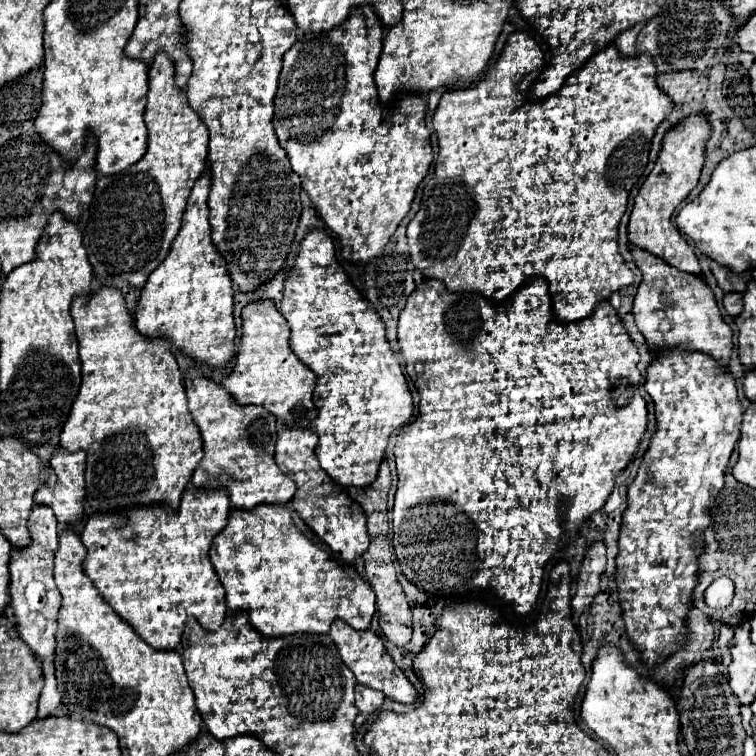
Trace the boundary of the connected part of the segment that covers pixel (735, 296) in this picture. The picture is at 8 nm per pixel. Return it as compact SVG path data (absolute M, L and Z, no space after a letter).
M732 292L732 294L726 294L724 296L724 308L726 308L726 312L732 316L732 318L736 318L740 312L742 312L742 294L738 294L738 292Z

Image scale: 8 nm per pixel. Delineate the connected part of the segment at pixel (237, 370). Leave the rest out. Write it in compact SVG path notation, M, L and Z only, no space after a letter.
M254 300L242 308L242 338L234 362L234 372L222 380L222 386L240 404L260 404L272 412L284 426L310 428L318 410L312 402L316 374L308 370L290 348L290 326L272 300Z

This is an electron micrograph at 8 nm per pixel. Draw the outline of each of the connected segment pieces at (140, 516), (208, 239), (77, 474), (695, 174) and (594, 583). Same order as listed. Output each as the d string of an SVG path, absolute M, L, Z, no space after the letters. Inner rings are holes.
M188 488L182 494L180 506L170 510L166 506L136 506L120 514L94 514L82 530L82 544L88 550L84 572L96 584L106 602L116 614L126 620L144 642L158 650L176 648L180 644L182 628L188 614L196 616L200 626L216 630L226 618L226 598L218 574L210 562L208 550L214 536L226 526L230 514L230 498L224 488Z
M210 170L194 184L182 218L182 228L174 238L164 262L148 276L140 300L134 310L136 328L144 336L164 336L180 352L206 362L208 366L224 366L234 356L234 290L226 270L224 256L214 246L208 222L208 190Z
M58 448L50 458L50 466L56 470L56 486L40 488L34 494L34 502L50 506L64 526L74 526L82 518L84 508L84 468L86 452L68 452Z
M700 114L684 118L676 128L672 128L666 134L662 152L656 160L656 166L648 174L646 182L642 184L642 188L634 200L634 208L632 208L630 222L628 222L630 246L642 248L642 250L662 258L670 266L676 266L678 270L684 270L694 276L702 274L698 258L696 258L692 246L682 238L680 230L674 226L672 214L686 200L686 196L692 192L692 188L698 184L700 170L704 164L704 146L706 146L708 138L710 138L710 124Z
M596 540L586 552L586 558L576 578L576 594L572 596L574 612L582 614L590 608L592 598L600 590L600 576L604 574L604 564L606 564L606 544L604 540Z

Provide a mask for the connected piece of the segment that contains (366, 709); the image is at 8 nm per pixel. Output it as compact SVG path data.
M356 684L356 708L358 708L358 716L356 716L356 728L360 728L372 714L376 714L384 702L384 694L380 690L368 688L364 684Z

